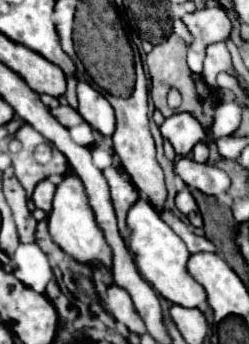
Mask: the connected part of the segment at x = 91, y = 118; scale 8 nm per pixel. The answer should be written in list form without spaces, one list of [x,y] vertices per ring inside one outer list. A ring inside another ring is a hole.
[[[85,80],[77,84],[77,98],[79,98],[77,112],[81,114],[81,118],[87,124],[91,124],[97,132],[101,132],[105,140],[109,140],[115,130],[115,114],[109,102]]]

